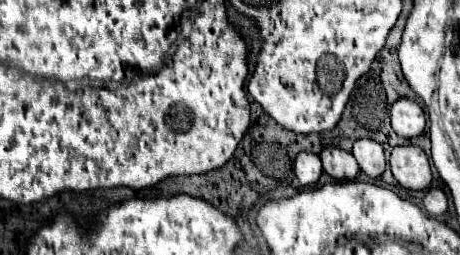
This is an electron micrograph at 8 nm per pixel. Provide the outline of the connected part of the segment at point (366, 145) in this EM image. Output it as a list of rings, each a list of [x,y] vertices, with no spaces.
[[[358,139],[354,143],[352,155],[356,157],[360,169],[370,177],[370,179],[378,179],[384,169],[386,169],[386,159],[384,159],[384,149],[378,141],[374,139]]]

